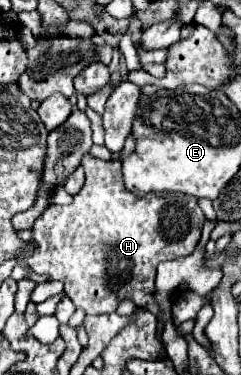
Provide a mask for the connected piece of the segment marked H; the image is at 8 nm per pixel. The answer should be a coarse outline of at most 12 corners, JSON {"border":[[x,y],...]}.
{"border":[[81,161],[71,205],[33,225],[35,273],[87,315],[157,317],[161,261],[191,255],[203,211],[127,193],[121,161]]}

